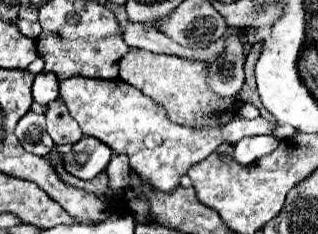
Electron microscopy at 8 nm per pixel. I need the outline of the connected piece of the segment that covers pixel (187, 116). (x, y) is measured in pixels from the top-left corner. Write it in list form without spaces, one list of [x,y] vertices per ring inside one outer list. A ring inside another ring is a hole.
[[[133,49],[121,59],[119,73],[125,83],[137,87],[155,103],[163,105],[173,123],[183,127],[223,127],[225,123],[239,117],[243,101],[239,101],[239,97],[219,99],[211,91],[209,83],[205,83],[205,65],[207,63],[203,61],[189,61],[171,55],[157,55],[151,51]]]

